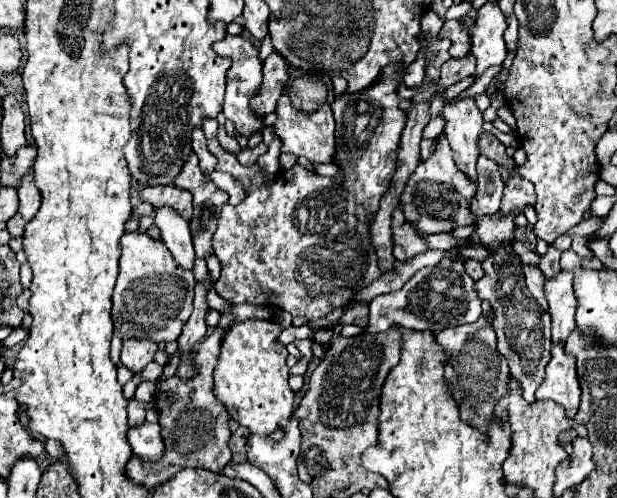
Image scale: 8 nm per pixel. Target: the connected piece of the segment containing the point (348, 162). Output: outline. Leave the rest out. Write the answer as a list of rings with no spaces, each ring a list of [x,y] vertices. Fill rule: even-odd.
[[[390,64],[388,68],[384,68],[384,72],[380,72],[380,78],[376,82],[372,82],[372,86],[360,90],[360,92],[344,92],[340,96],[336,96],[336,100],[330,104],[332,112],[334,112],[334,120],[336,120],[336,164],[342,168],[342,174],[338,176],[332,176],[332,178],[326,178],[326,176],[318,176],[316,172],[310,172],[302,166],[292,166],[290,170],[280,170],[280,176],[284,182],[274,182],[274,176],[268,178],[268,174],[262,170],[262,168],[244,168],[238,158],[230,152],[226,152],[218,140],[210,140],[208,142],[208,150],[212,154],[216,154],[218,158],[218,164],[216,164],[216,170],[220,172],[226,172],[226,174],[232,174],[234,180],[240,182],[240,186],[244,188],[246,192],[246,198],[236,204],[236,206],[224,206],[222,208],[222,214],[220,214],[220,220],[218,220],[218,230],[212,238],[212,244],[214,244],[214,252],[222,264],[222,274],[220,274],[220,280],[214,284],[218,296],[222,296],[226,302],[230,304],[262,304],[262,306],[278,306],[280,310],[286,310],[290,312],[292,316],[306,316],[310,322],[328,314],[330,310],[334,308],[346,308],[344,316],[342,316],[342,324],[358,324],[362,328],[368,326],[368,304],[350,304],[352,296],[360,290],[360,288],[366,288],[368,284],[372,284],[376,278],[380,278],[380,268],[378,268],[378,260],[376,260],[376,252],[374,252],[374,246],[370,242],[370,232],[368,232],[368,216],[376,212],[378,208],[378,200],[380,196],[390,188],[390,182],[392,182],[392,176],[396,172],[396,158],[398,158],[398,150],[400,150],[400,138],[402,138],[402,130],[406,126],[406,114],[398,108],[400,106],[400,96],[398,96],[398,86],[402,84],[402,78],[406,76],[408,68],[404,64]]]

